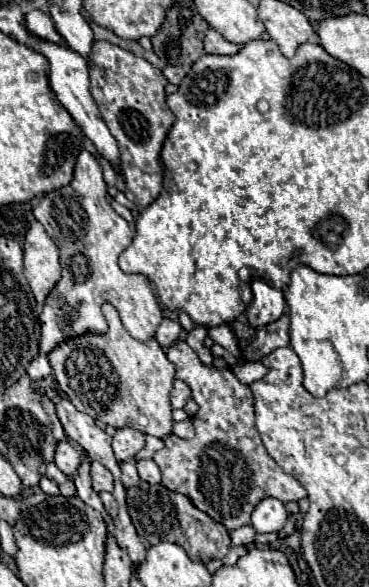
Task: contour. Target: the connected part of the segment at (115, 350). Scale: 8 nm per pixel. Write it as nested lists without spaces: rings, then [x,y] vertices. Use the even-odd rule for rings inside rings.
[[[111,304],[103,306],[103,314],[109,322],[107,334],[85,334],[67,340],[49,354],[55,380],[79,412],[117,430],[131,426],[165,440],[173,426],[169,394],[175,380],[175,366],[167,360],[157,340],[139,342],[131,338]]]

